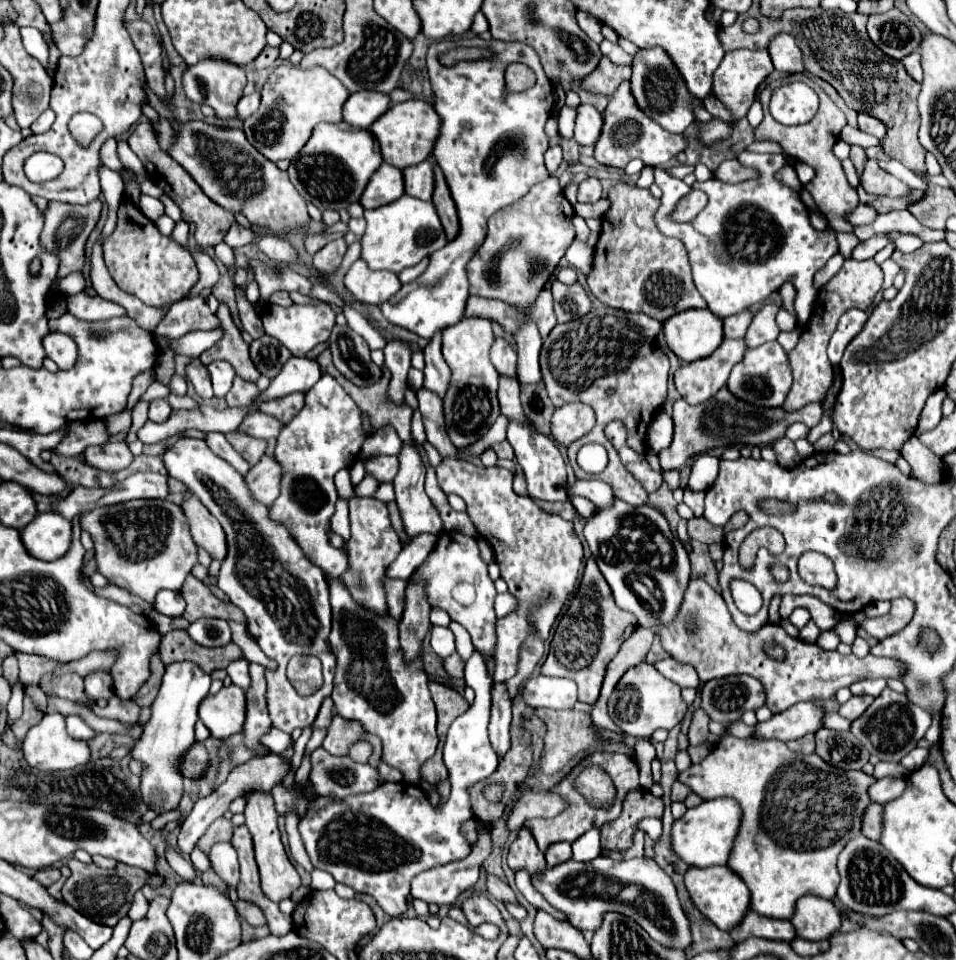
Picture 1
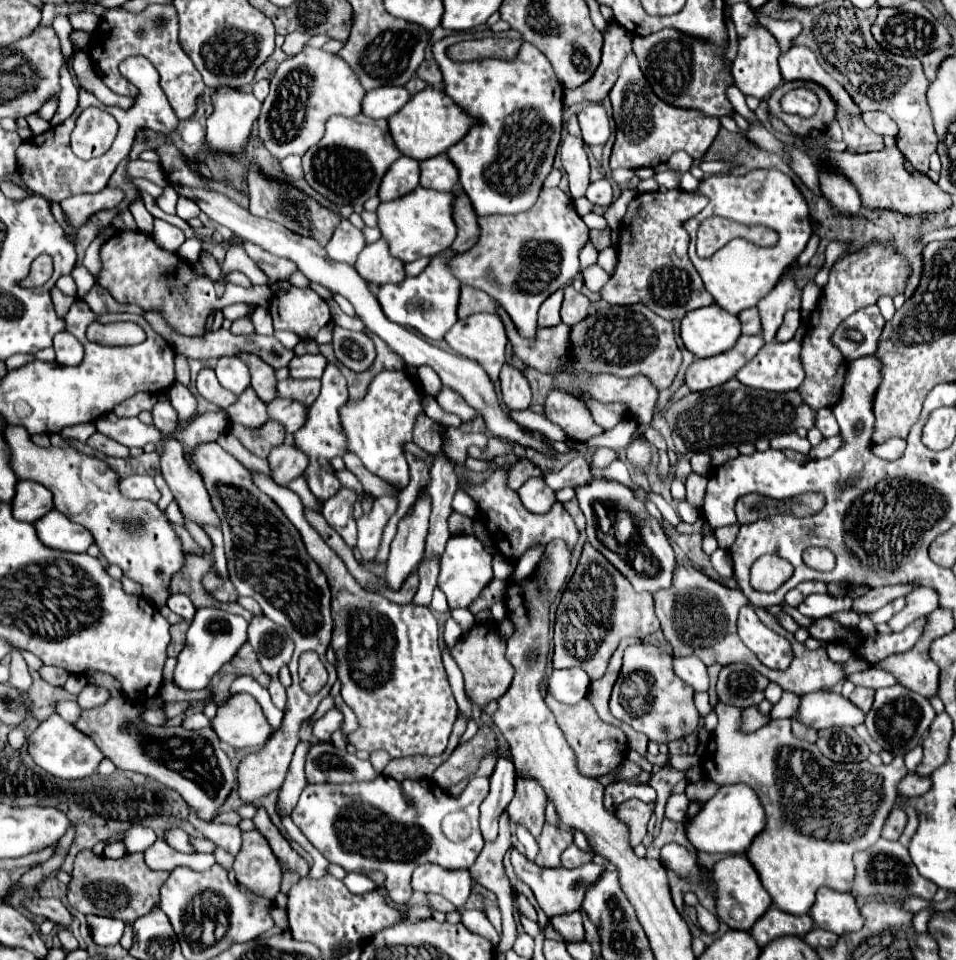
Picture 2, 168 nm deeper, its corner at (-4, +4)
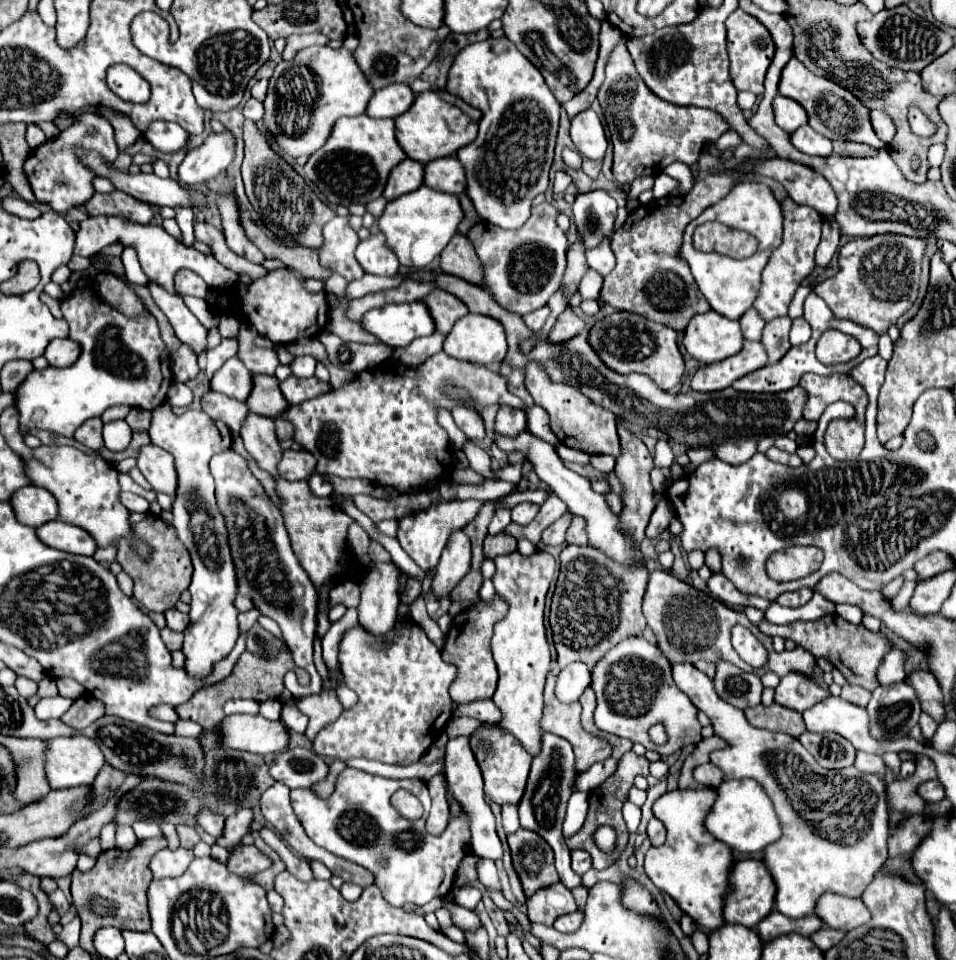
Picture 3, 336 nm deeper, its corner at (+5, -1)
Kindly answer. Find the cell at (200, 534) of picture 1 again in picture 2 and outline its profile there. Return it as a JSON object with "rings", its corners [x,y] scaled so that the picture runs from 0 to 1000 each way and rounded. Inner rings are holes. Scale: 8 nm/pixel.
{"rings":[[[175,457],[171,461],[166,478],[168,495],[175,501],[179,514],[183,516],[183,522],[187,524],[191,539],[204,543],[206,547],[227,547],[229,541],[219,522],[219,514],[210,501],[210,495],[204,489],[200,489],[194,480],[189,461],[183,457]]]}

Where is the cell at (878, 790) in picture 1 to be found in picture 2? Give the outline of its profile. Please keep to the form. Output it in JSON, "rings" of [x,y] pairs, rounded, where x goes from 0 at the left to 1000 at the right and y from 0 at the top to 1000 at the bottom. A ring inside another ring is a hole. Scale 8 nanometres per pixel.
{"rings":[[[951,805],[947,807],[940,818],[938,818],[938,824],[949,828],[949,830],[961,830],[963,826],[970,826],[974,822],[974,814],[972,809],[963,809],[959,805]]]}

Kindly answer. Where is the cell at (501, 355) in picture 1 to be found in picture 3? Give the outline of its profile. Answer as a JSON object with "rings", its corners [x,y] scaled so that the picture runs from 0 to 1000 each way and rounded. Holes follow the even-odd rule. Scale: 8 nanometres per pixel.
{"rings":[[[523,423],[519,431],[519,442],[517,448],[529,454],[540,454],[544,448],[550,448],[550,433],[546,427],[533,425],[533,423]]]}

